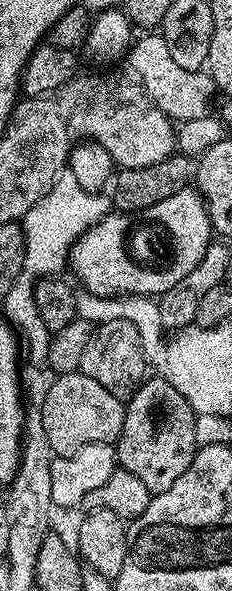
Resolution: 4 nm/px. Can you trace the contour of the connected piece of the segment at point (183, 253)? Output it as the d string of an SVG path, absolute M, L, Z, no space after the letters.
M193 186L172 193L172 197L164 197L160 205L152 205L150 215L154 215L154 219L162 219L162 223L166 223L166 227L174 231L174 244L178 246L178 264L174 266L174 271L170 271L170 275L158 275L157 277L130 275L130 283L126 283L126 287L134 287L134 297L161 297L165 291L172 289L180 281L184 281L184 277L188 277L188 273L192 273L192 269L200 265L204 253L212 242L212 228L206 202Z

